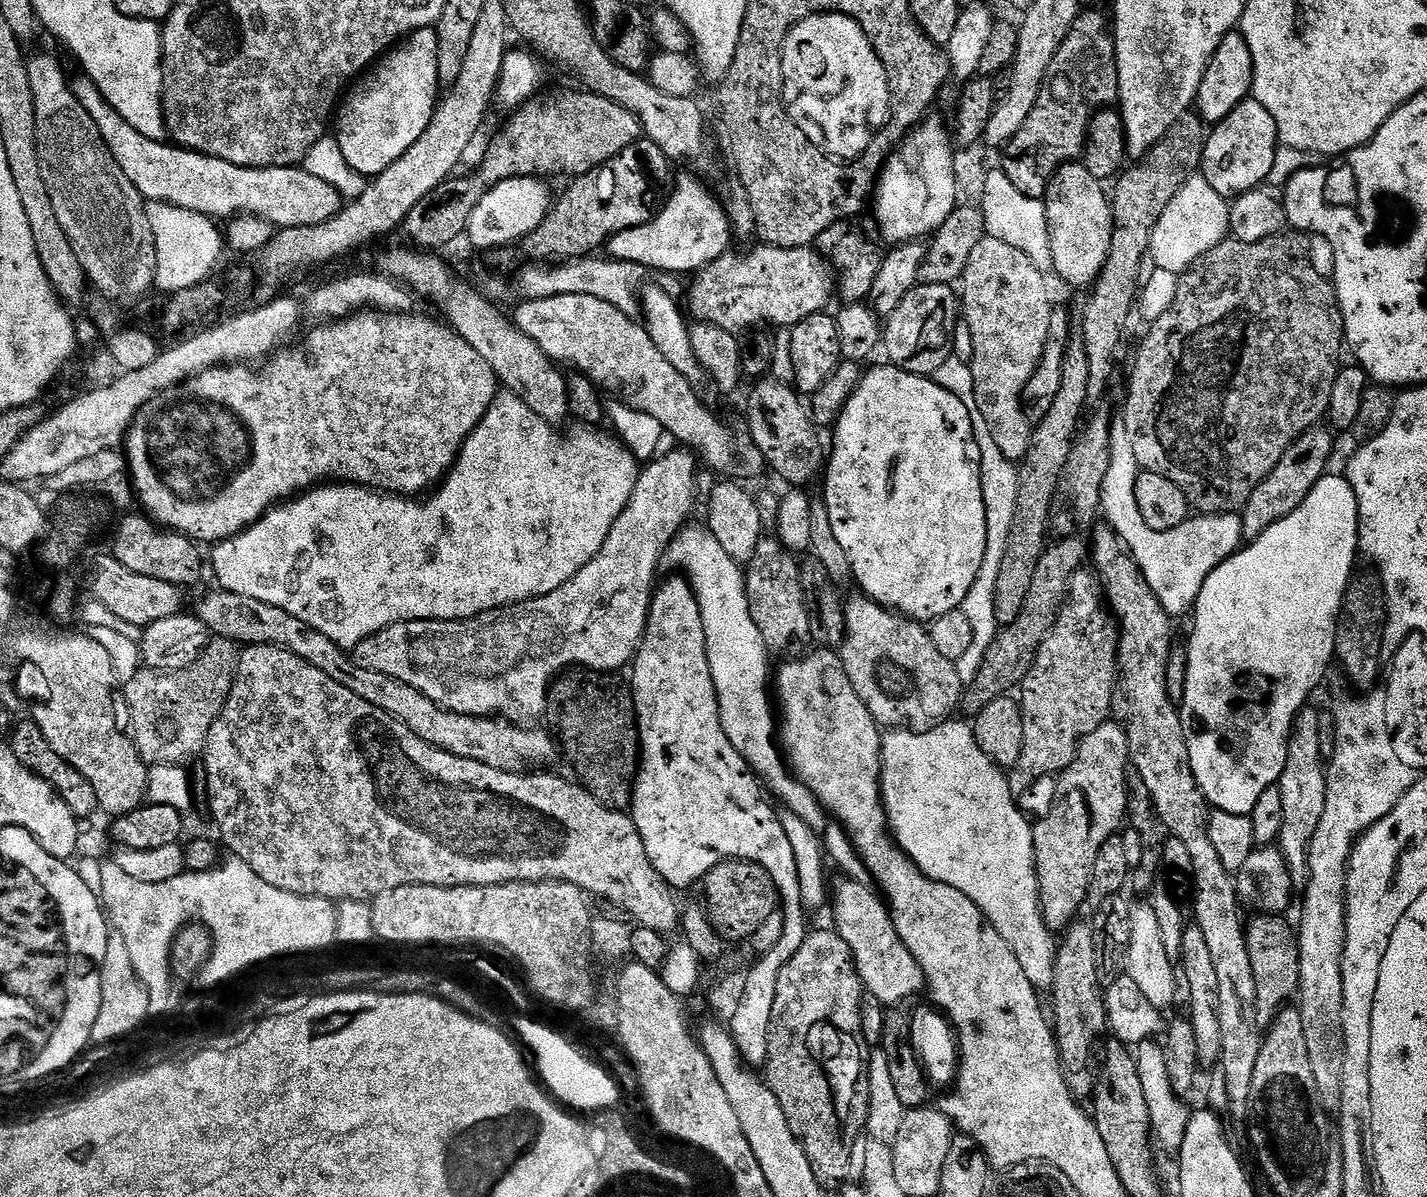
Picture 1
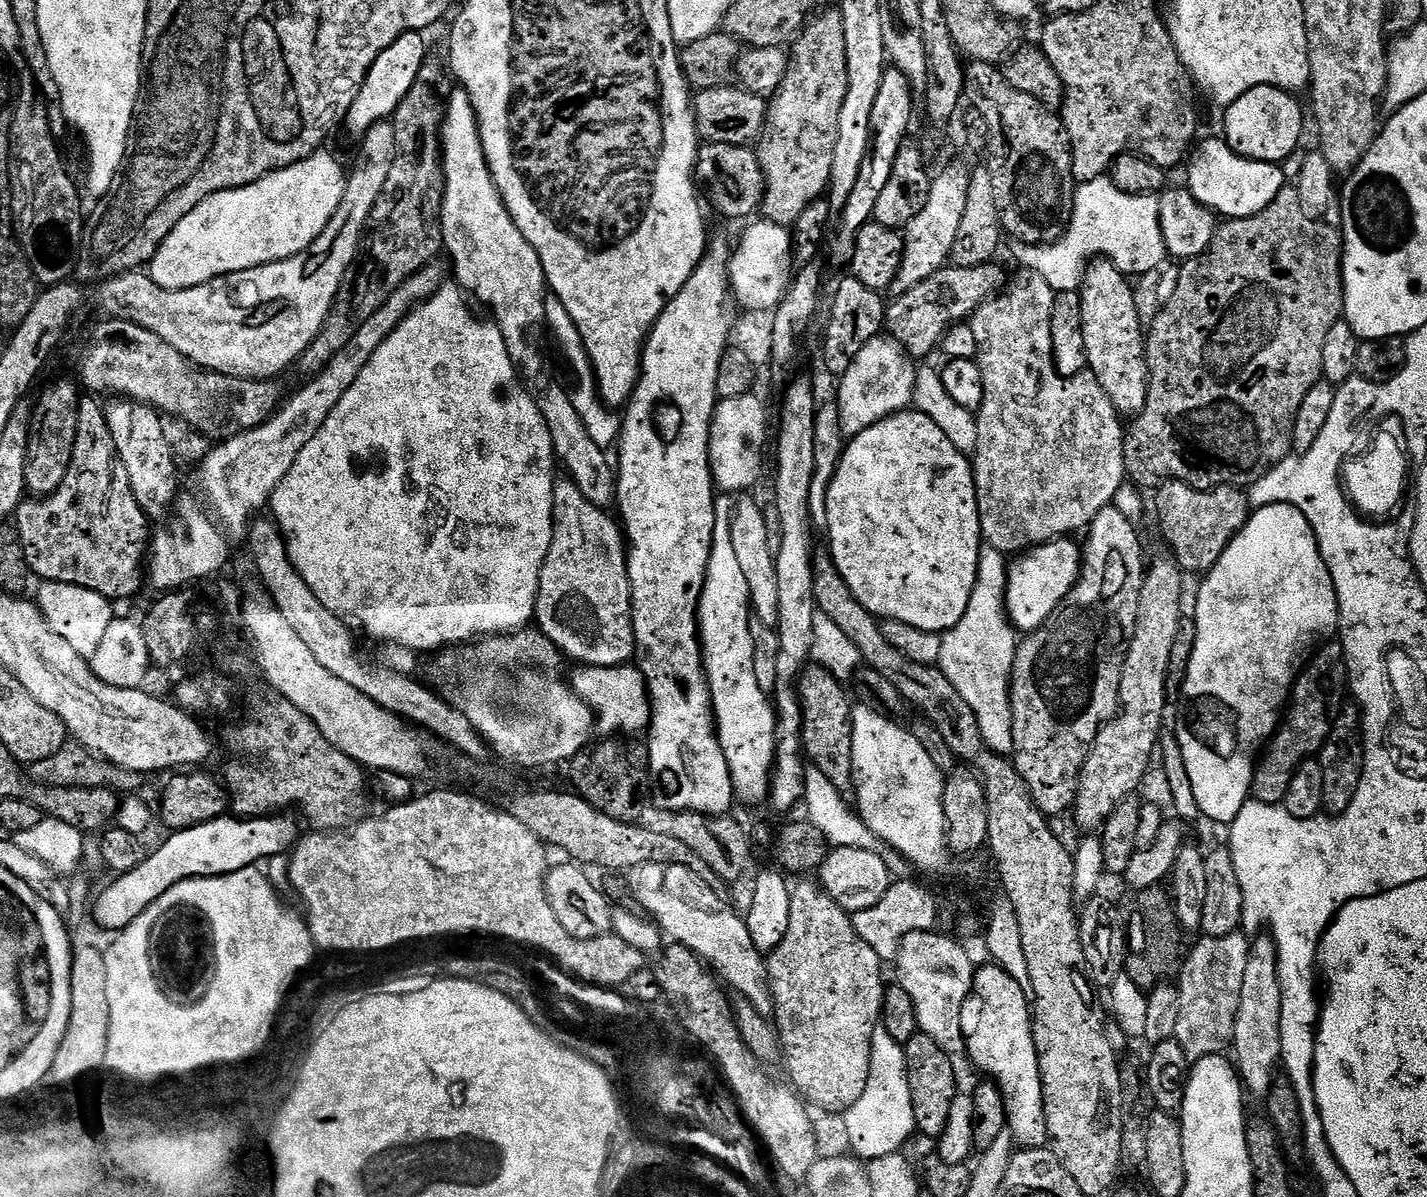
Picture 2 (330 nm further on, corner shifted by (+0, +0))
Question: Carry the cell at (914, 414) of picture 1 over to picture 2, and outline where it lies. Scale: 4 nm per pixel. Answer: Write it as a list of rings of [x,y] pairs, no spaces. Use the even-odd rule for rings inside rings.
[[[905,410],[894,413],[892,416],[885,417],[884,420],[878,421],[876,424],[870,426],[866,430],[862,430],[861,433],[851,437],[850,443],[843,449],[843,455],[839,460],[839,464],[836,470],[836,476],[832,480],[832,484],[827,489],[826,501],[828,503],[826,524],[828,524],[828,540],[832,543],[830,547],[830,558],[835,561],[836,568],[840,571],[840,576],[846,582],[846,586],[850,586],[850,590],[854,594],[854,598],[861,604],[866,611],[872,613],[877,618],[883,618],[887,620],[897,620],[898,622],[904,622],[908,626],[914,626],[918,630],[928,631],[932,633],[943,634],[952,628],[961,620],[966,614],[966,610],[970,606],[970,598],[972,597],[972,591],[976,585],[976,575],[978,574],[978,566],[980,565],[980,558],[982,555],[982,537],[980,535],[980,503],[978,502],[978,494],[976,493],[976,473],[973,465],[970,463],[969,457],[964,455],[957,449],[951,442],[947,434],[941,430],[938,425],[933,422],[931,417],[927,416],[919,410]]]

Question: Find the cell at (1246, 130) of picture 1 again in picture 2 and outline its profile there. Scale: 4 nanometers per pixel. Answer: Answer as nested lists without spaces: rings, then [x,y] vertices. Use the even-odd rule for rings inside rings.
[[[1263,84],[1257,88],[1250,89],[1246,94],[1242,94],[1242,98],[1238,98],[1232,104],[1227,105],[1226,111],[1228,112],[1224,116],[1224,132],[1222,132],[1223,139],[1227,140],[1228,145],[1231,146],[1236,153],[1240,156],[1244,156],[1247,160],[1261,160],[1267,164],[1280,164],[1284,162],[1284,159],[1295,150],[1300,144],[1300,135],[1304,132],[1304,112],[1306,116],[1306,108],[1299,104],[1297,97],[1293,93],[1285,91],[1283,88],[1276,88],[1272,84]]]

